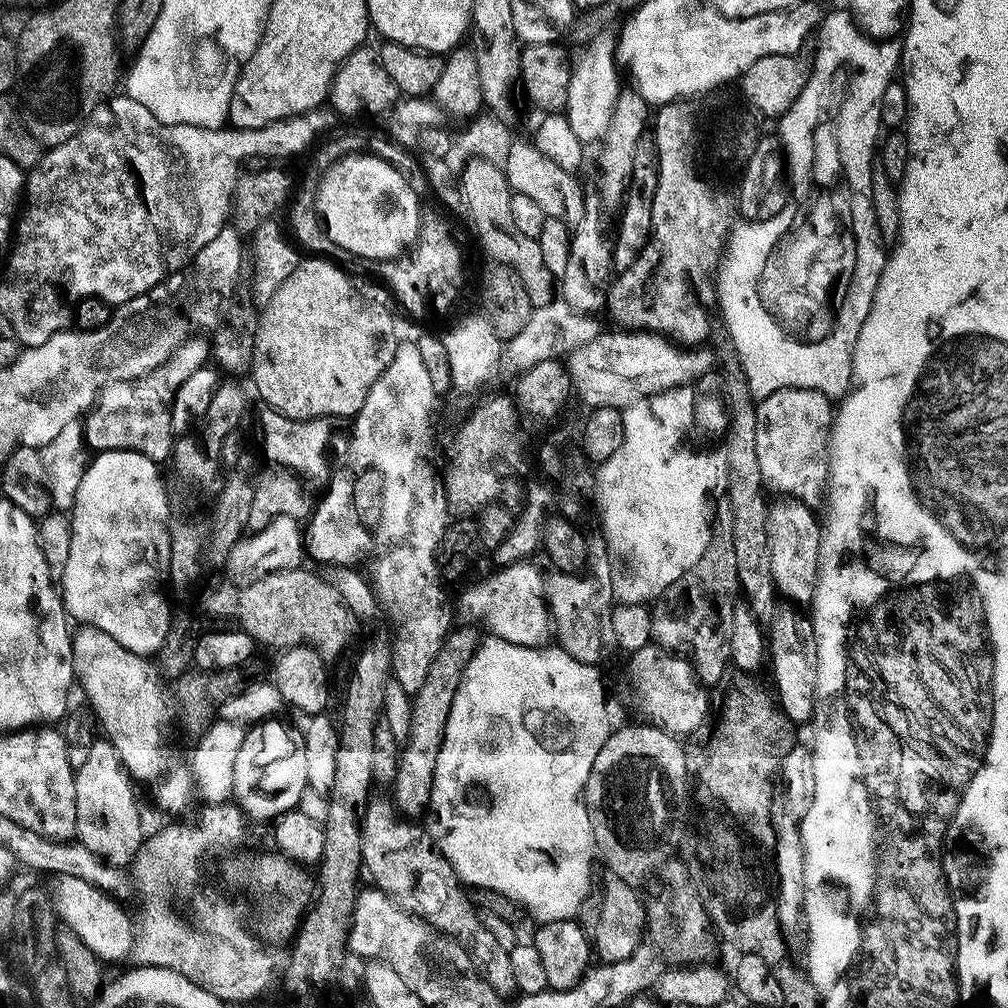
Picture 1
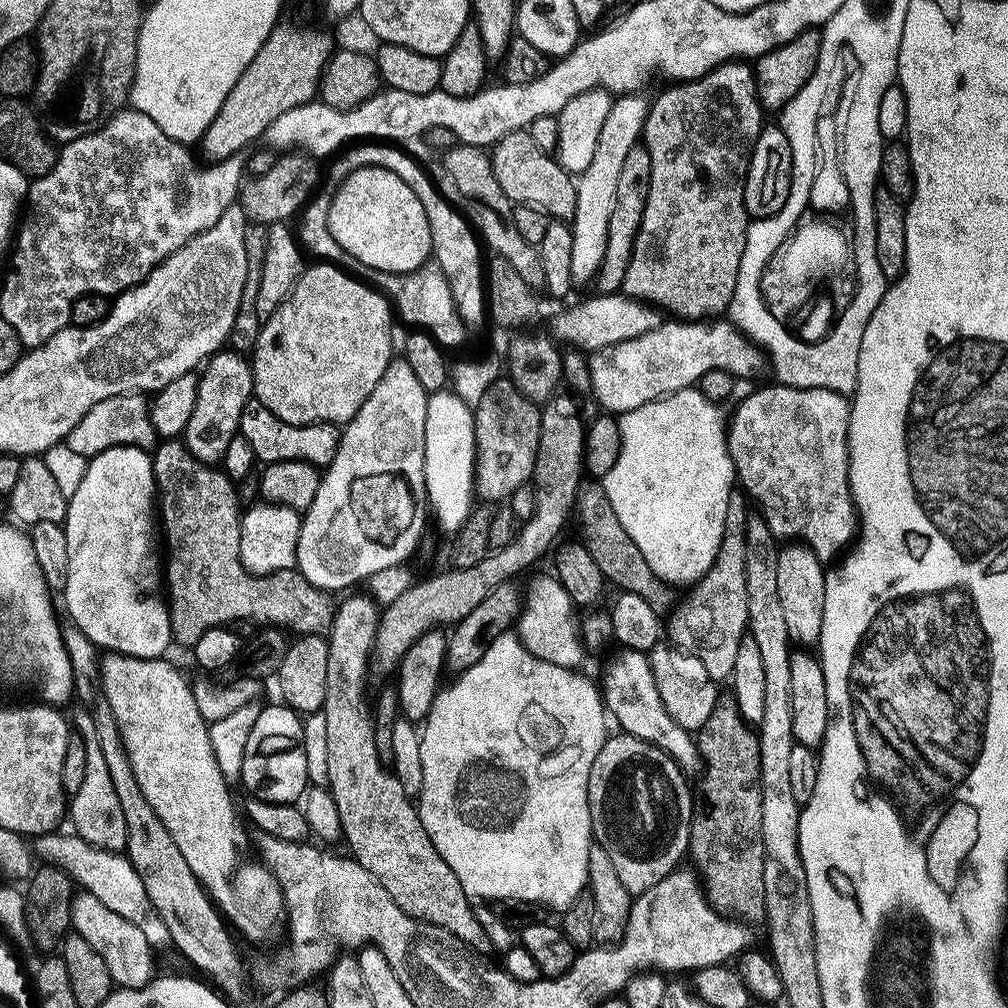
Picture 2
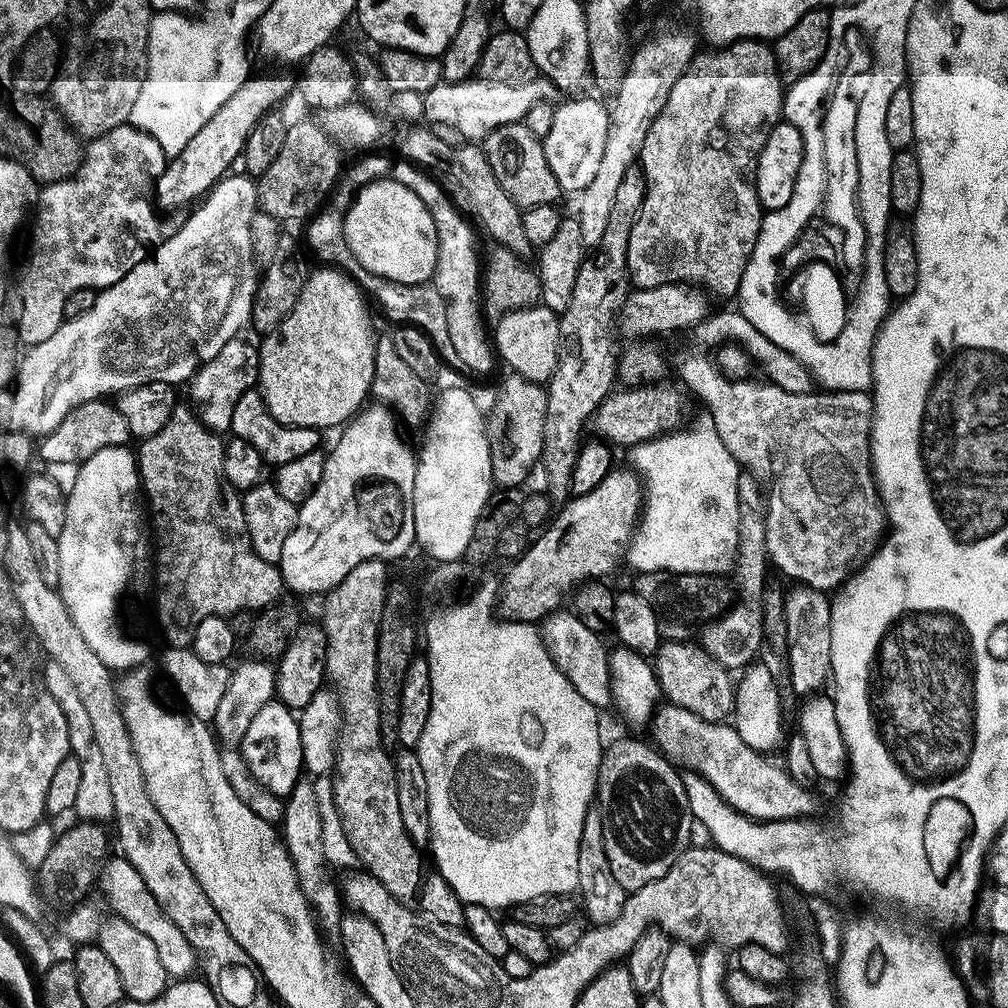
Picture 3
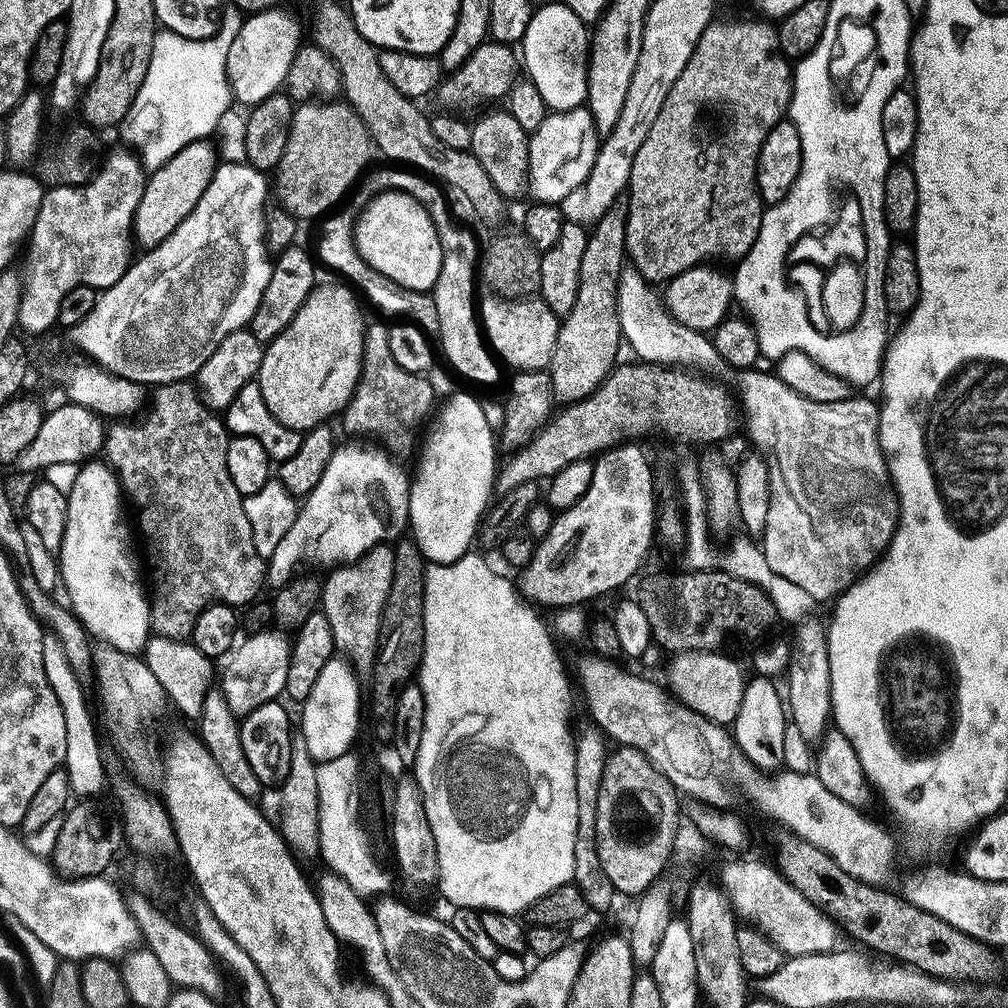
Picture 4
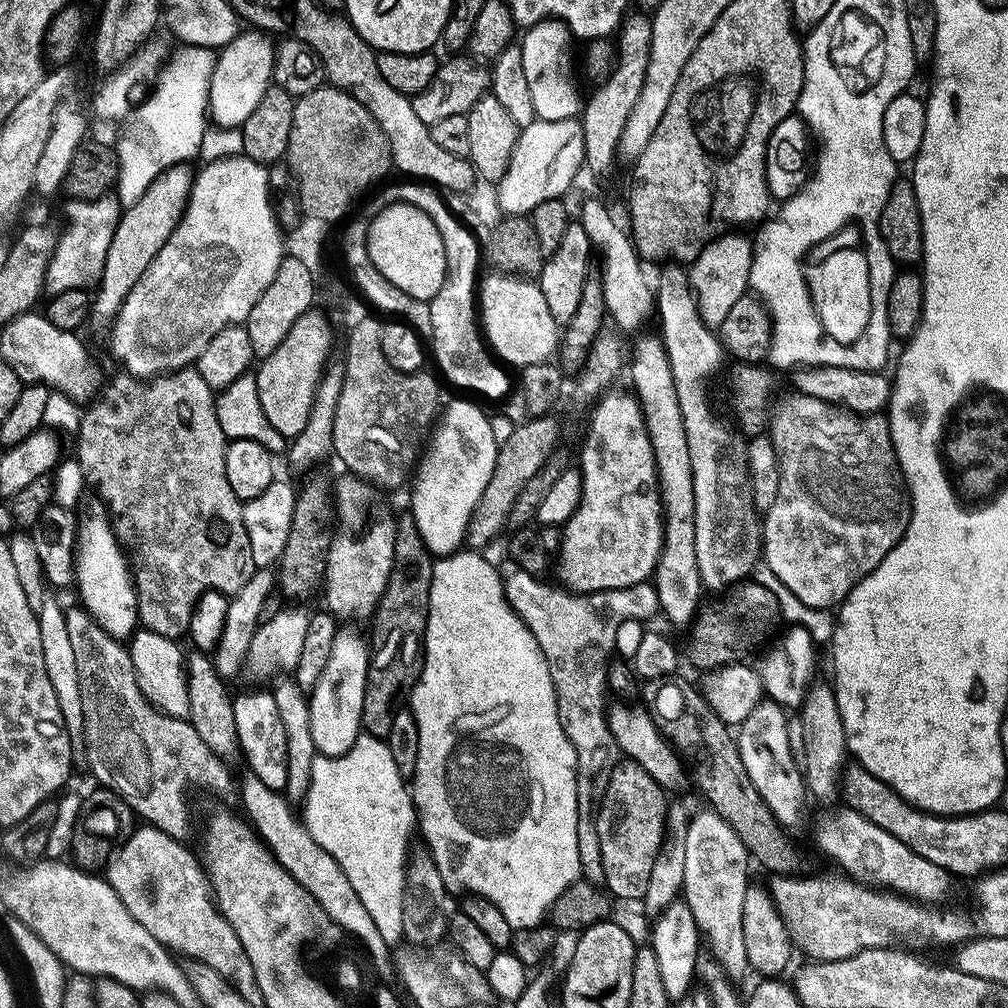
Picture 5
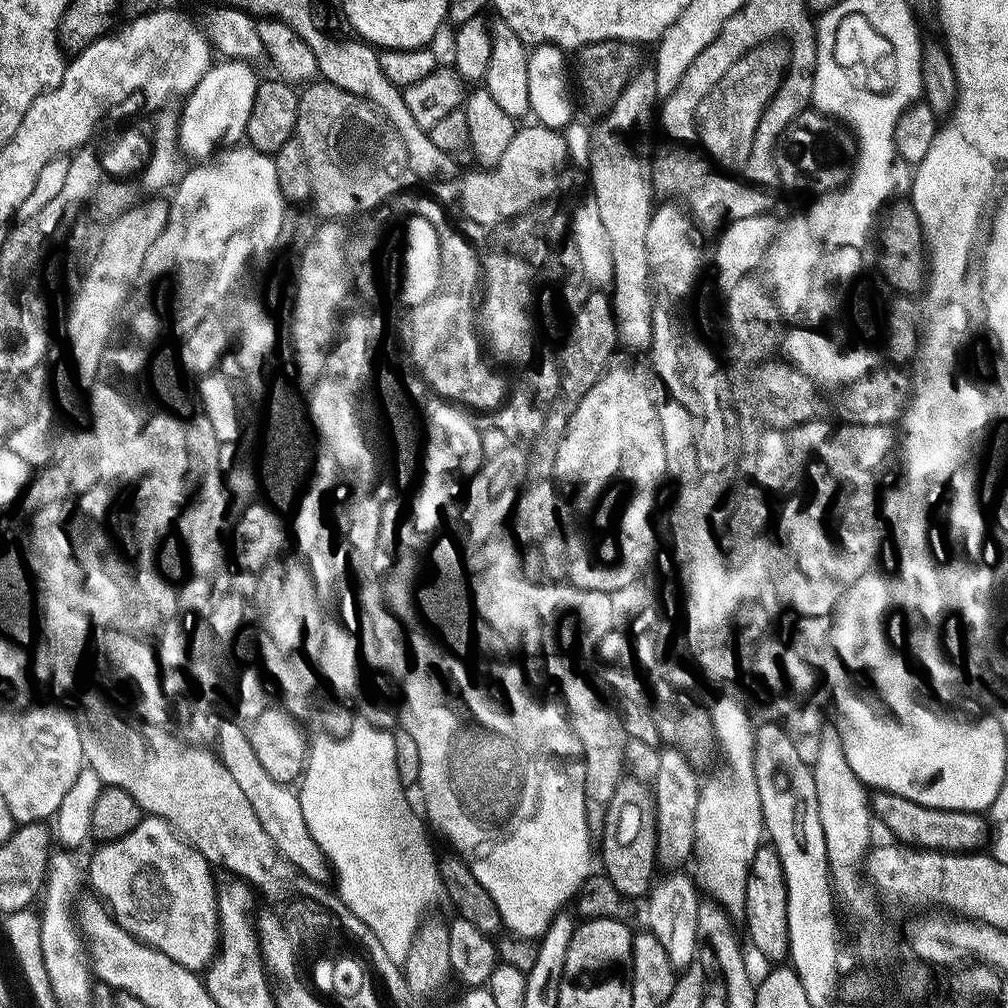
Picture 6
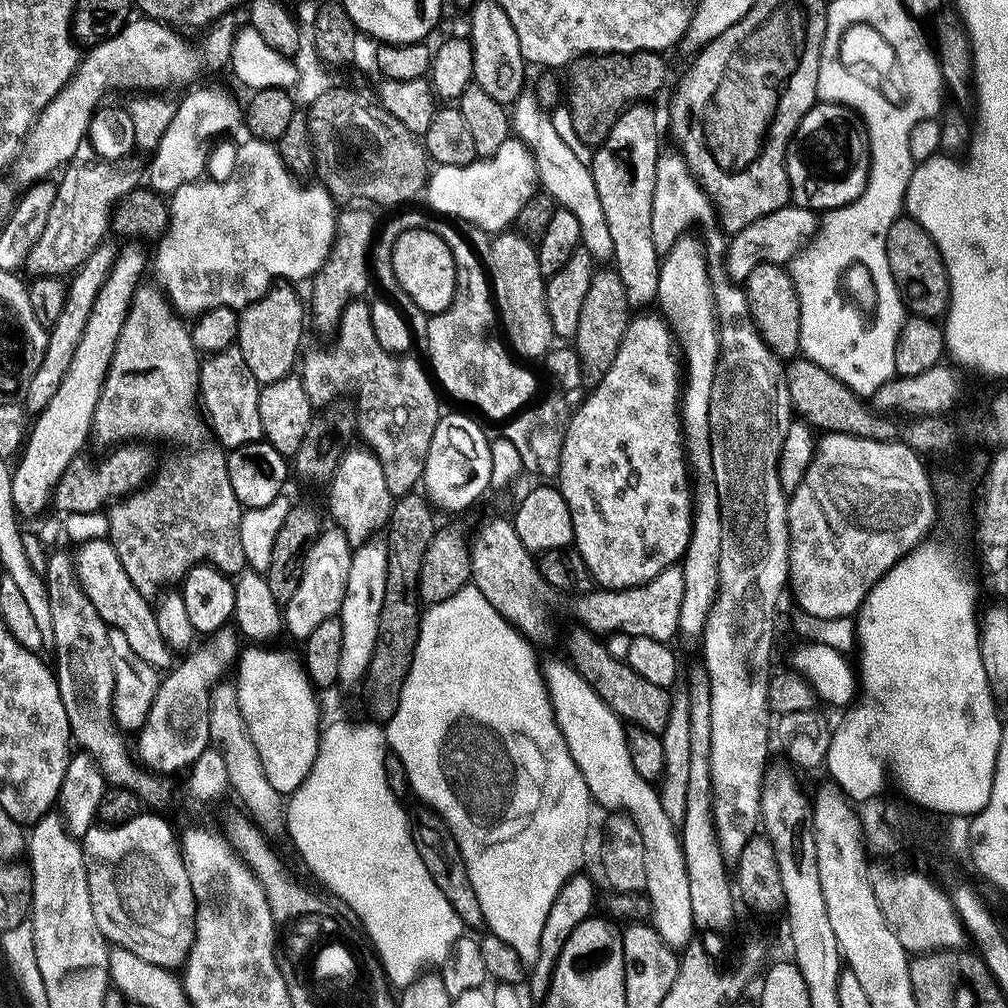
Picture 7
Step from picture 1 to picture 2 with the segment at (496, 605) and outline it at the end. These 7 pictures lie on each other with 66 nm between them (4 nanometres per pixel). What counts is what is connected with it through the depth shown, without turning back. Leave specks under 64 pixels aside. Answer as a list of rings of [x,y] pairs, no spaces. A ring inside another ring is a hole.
[[[549,576],[538,577],[532,584],[532,593],[529,596],[527,593],[526,607],[521,611],[518,621],[519,639],[532,655],[545,660],[547,664],[573,670],[583,669],[586,645],[578,620],[576,624],[577,609],[559,579]]]

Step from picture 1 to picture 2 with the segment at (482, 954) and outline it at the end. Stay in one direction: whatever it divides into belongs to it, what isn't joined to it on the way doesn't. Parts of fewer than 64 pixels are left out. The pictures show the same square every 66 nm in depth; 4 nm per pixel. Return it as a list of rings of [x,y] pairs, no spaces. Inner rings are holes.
[[[336,640],[336,646],[330,646],[334,652],[329,652],[328,658],[328,675],[325,679],[327,682],[326,702],[324,703],[323,714],[326,718],[326,736],[330,745],[330,774],[328,775],[327,787],[330,789],[334,802],[337,803],[338,814],[341,816],[341,830],[343,839],[347,842],[351,859],[356,860],[366,870],[370,870],[370,874],[374,874],[374,878],[378,878],[378,882],[382,882],[382,887],[386,889],[386,894],[390,894],[390,898],[394,898],[394,902],[398,902],[398,906],[407,916],[419,920],[425,924],[431,924],[434,928],[444,928],[450,934],[454,934],[462,941],[467,948],[481,954],[488,954],[493,951],[490,938],[487,937],[486,930],[483,929],[477,909],[472,909],[473,901],[466,894],[466,890],[462,886],[462,882],[458,882],[458,874],[454,874],[454,870],[450,870],[450,866],[446,866],[446,862],[442,858],[442,854],[438,854],[438,850],[434,846],[434,842],[430,842],[430,838],[426,834],[426,830],[420,821],[420,814],[417,805],[414,803],[413,797],[406,794],[406,790],[402,786],[402,782],[396,777],[395,772],[378,754],[378,742],[376,741],[376,728],[373,713],[370,714],[370,708],[366,700],[366,678],[370,675],[370,668],[364,665],[364,656],[362,654],[352,654],[348,650],[348,646],[340,646],[340,640]]]

